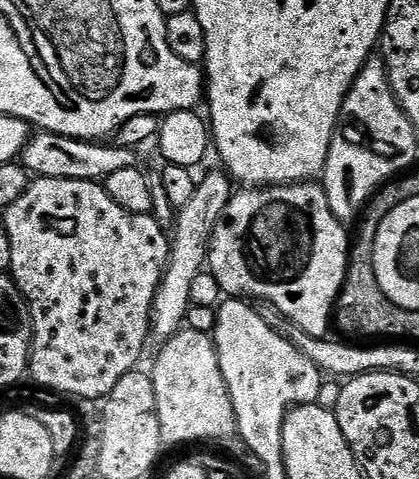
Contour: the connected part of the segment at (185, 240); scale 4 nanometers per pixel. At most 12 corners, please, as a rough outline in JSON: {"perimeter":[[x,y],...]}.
{"perimeter":[[224,169],[200,175],[176,211],[169,265],[151,334],[186,325],[191,283],[206,269],[213,230],[234,193]]}

